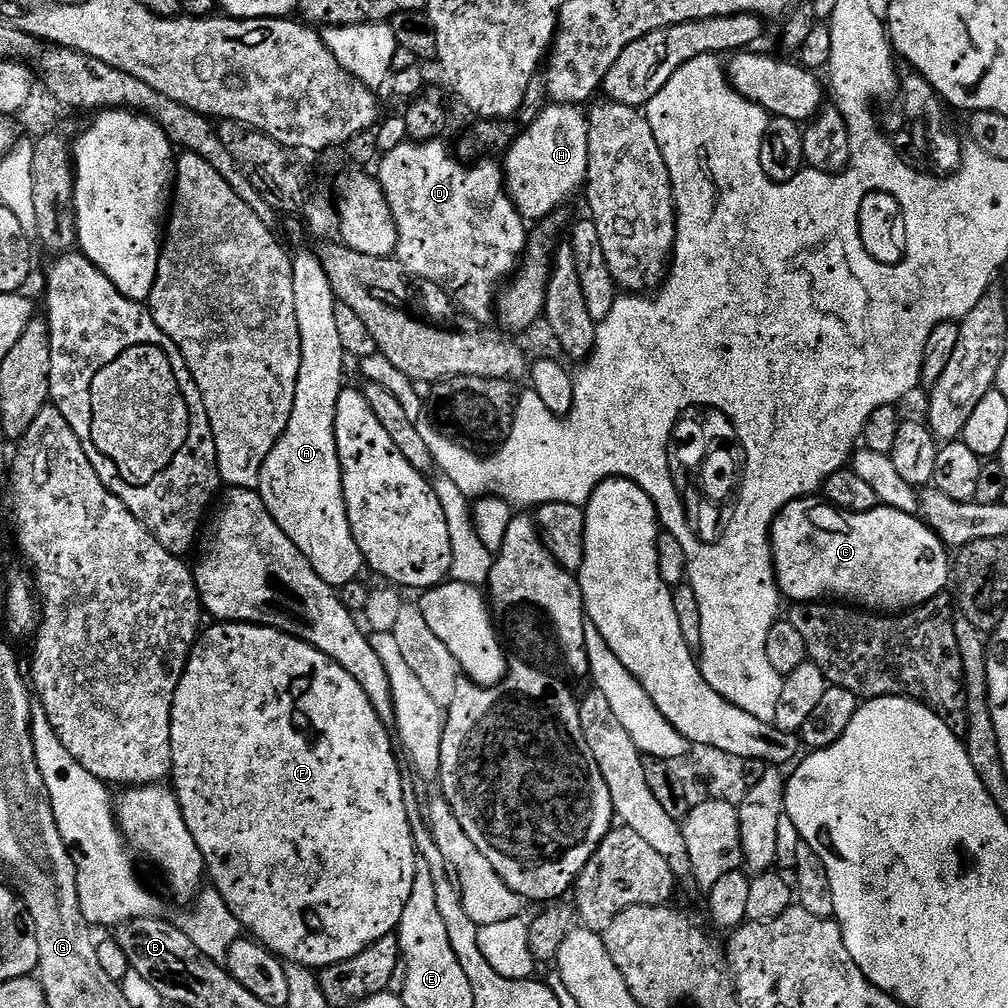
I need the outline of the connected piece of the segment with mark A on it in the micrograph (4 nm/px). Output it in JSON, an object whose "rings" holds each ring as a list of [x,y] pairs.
{"rings":[[[315,251],[295,253],[292,269],[294,270],[294,314],[298,314],[298,334],[302,338],[302,366],[298,370],[298,386],[294,394],[294,410],[290,414],[290,422],[262,466],[258,491],[266,502],[274,522],[278,522],[286,538],[290,538],[290,542],[294,542],[294,546],[298,546],[298,550],[306,554],[318,578],[325,580],[332,588],[343,590],[347,584],[352,584],[359,578],[360,571],[365,571],[366,565],[362,550],[354,538],[354,530],[350,526],[346,510],[338,442],[334,430],[338,398],[346,386],[344,380],[346,353],[334,319],[338,301],[330,286],[330,278],[326,278],[326,270],[322,270],[322,262]]]}

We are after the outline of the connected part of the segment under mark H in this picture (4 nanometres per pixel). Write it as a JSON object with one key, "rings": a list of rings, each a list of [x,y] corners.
{"rings":[[[549,103],[540,117],[513,139],[502,167],[508,197],[525,221],[540,222],[563,209],[564,203],[579,188],[581,191],[588,179],[587,115],[575,104]]]}

